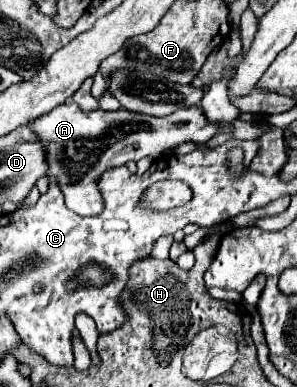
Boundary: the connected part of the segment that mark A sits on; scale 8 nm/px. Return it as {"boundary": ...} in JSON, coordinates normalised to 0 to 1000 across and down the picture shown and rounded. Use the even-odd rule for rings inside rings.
{"boundary":[[[212,266],[165,292],[125,302],[98,318],[98,333],[131,354],[152,380],[158,411],[158,457],[192,463],[219,504],[219,530],[259,556],[333,556],[354,535],[347,504],[327,488],[340,452],[380,432],[407,432],[441,411],[535,406],[562,385],[589,385],[623,364],[663,375],[697,370],[731,344],[778,339],[771,318],[710,318],[677,276],[596,282],[562,302],[488,302],[401,287],[306,287],[286,292],[259,282],[253,266]]]}

